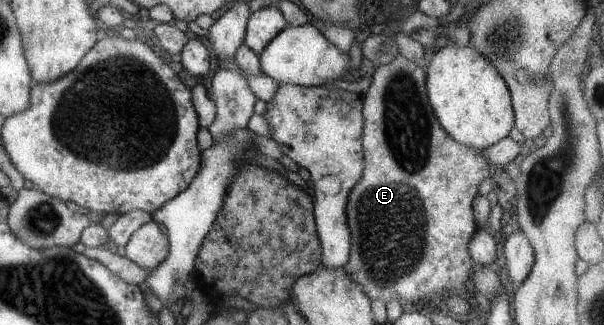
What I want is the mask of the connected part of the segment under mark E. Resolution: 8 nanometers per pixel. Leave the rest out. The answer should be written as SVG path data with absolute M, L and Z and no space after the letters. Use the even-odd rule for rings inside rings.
M399 54L386 65L379 65L371 77L371 83L367 92L361 96L363 99L363 148L365 168L359 182L350 192L346 217L348 227L351 233L350 257L345 264L344 269L352 276L358 285L362 286L365 294L371 300L379 298L385 304L392 298L397 298L403 306L411 308L417 306L418 302L431 300L431 303L437 303L441 298L447 300L452 290L464 286L469 276L473 274L473 268L476 266L474 260L468 255L467 245L472 234L477 231L477 223L472 207L473 199L478 195L477 187L483 182L491 172L490 162L483 152L479 152L475 147L462 145L457 142L451 135L440 125L435 111L432 109L428 100L426 87L426 68L417 64L411 59L405 58Z

